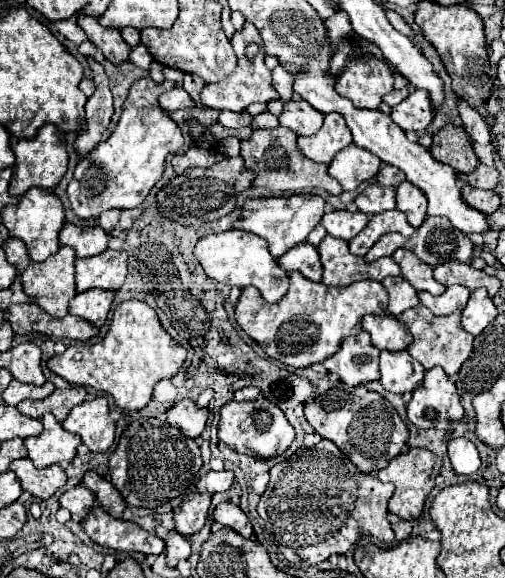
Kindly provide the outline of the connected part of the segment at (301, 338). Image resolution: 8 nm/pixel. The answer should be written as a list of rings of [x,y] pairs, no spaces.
[[[290,273],[290,289],[278,303],[266,303],[262,297],[258,297],[258,289],[246,287],[242,289],[242,295],[236,303],[236,323],[238,327],[256,341],[264,353],[276,361],[282,361],[288,367],[310,367],[314,363],[322,363],[330,355],[336,353],[340,341],[344,337],[360,333],[360,321],[364,315],[376,315],[382,317],[386,313],[386,289],[382,289],[382,283],[378,281],[356,281],[348,287],[326,287],[320,283],[310,283],[300,273]]]

